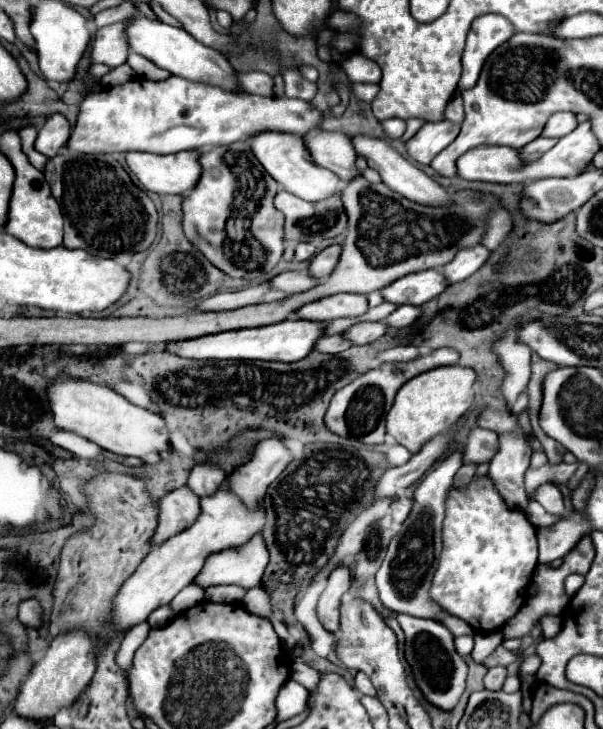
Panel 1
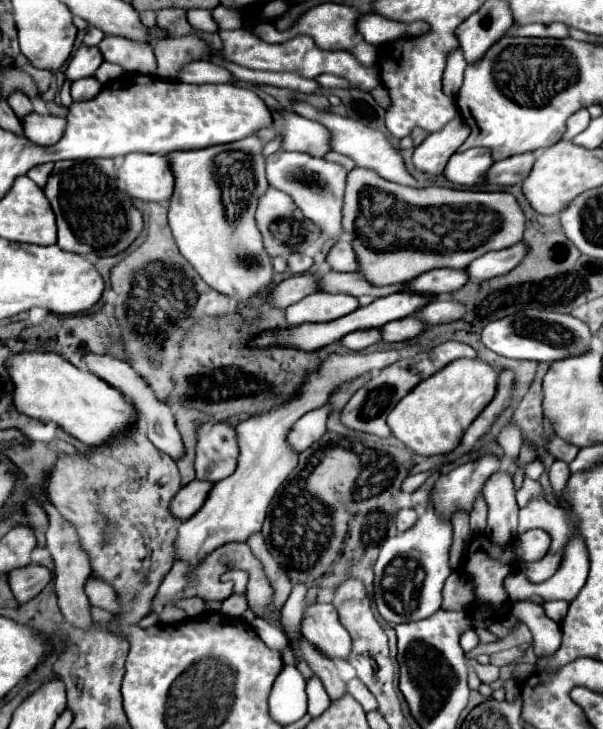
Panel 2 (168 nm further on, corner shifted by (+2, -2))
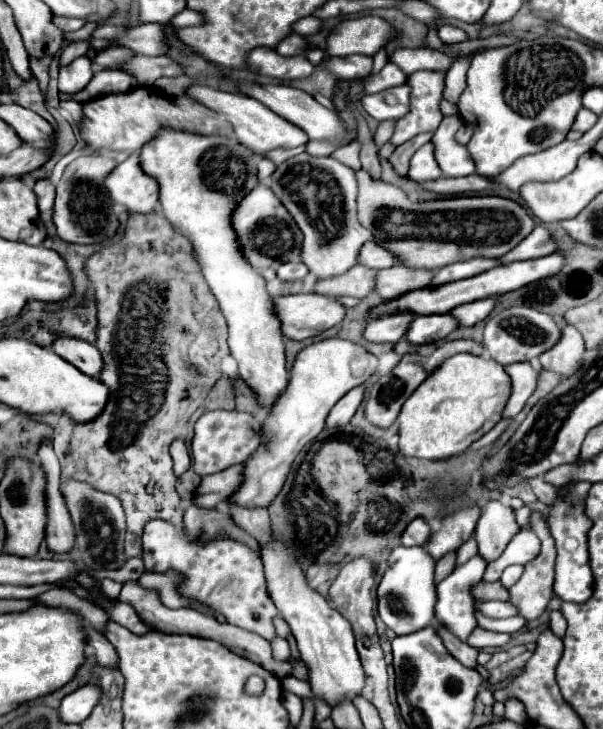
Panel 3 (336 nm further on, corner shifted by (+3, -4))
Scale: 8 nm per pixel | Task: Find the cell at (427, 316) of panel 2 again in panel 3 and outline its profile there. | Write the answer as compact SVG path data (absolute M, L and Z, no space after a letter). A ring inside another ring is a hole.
M488 297L488 299L478 299L478 301L472 301L468 305L460 305L456 309L452 309L452 315L460 321L460 325L476 325L480 321L484 321L492 309L496 307L496 297Z

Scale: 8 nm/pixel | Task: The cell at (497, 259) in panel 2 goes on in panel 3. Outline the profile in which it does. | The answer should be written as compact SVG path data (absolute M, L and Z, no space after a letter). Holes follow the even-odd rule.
M536 225L536 229L520 243L516 249L506 253L502 257L502 263L512 263L512 261L524 261L524 259L536 259L544 257L556 251L556 241L552 239L550 231L542 225Z

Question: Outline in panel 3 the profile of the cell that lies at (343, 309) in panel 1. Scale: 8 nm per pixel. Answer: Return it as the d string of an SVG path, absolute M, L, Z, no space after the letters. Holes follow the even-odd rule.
M298 293L272 297L274 313L280 319L282 337L304 341L338 325L346 309L334 299L318 293Z

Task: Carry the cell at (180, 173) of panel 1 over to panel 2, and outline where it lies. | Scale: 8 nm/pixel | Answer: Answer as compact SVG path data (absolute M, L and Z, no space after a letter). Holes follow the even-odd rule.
M129 153L117 177L133 199L167 201L173 193L173 175L169 175L169 159L165 155Z

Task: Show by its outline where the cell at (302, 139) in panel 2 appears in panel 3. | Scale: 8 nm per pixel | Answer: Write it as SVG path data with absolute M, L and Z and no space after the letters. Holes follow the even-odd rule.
M190 85L190 87L186 87L184 95L196 99L204 107L208 107L208 109L220 113L222 117L226 117L226 121L234 127L234 133L236 133L236 139L240 141L240 145L252 149L254 153L266 153L266 151L272 151L276 147L284 147L284 149L300 147L308 141L308 137L302 129L298 129L296 125L290 125L286 119L278 117L276 113L272 113L270 109L260 105L260 101L254 101L250 97L238 95L238 93L218 91L218 89L212 89L208 85Z

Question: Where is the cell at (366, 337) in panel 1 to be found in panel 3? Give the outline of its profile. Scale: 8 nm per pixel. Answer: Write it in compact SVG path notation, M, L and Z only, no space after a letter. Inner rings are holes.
M446 313L446 315L418 315L412 321L406 337L410 343L418 343L418 345L434 343L440 339L446 339L448 333L456 331L458 327L460 327L460 323L454 317L450 317L450 313Z

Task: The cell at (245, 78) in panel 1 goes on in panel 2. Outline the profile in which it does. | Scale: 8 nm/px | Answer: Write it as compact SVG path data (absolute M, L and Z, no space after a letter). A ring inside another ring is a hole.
M197 61L183 67L179 79L185 83L235 83L231 71L211 61Z

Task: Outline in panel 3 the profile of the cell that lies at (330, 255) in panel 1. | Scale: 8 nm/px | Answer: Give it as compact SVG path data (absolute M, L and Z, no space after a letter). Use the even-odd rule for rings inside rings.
M368 241L360 251L360 263L372 267L372 269L386 269L400 263L400 259L394 253L388 253L380 243Z

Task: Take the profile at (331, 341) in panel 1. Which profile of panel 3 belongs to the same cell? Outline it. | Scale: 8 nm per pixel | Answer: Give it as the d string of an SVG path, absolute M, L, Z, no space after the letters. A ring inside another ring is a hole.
M390 313L372 319L364 331L364 337L372 343L396 343L404 339L408 325L416 313Z

